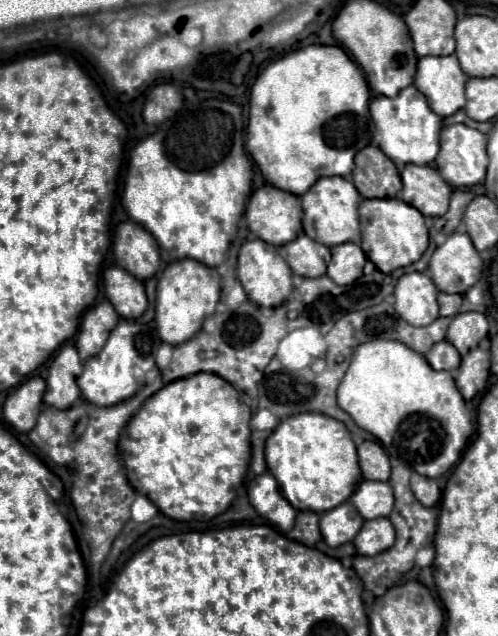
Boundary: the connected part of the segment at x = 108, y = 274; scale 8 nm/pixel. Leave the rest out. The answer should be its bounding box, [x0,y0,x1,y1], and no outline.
[103,268,147,320]

